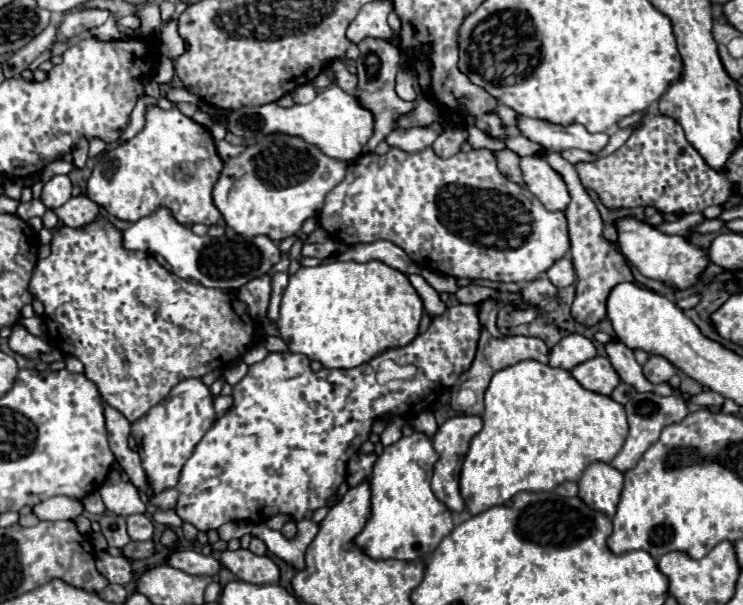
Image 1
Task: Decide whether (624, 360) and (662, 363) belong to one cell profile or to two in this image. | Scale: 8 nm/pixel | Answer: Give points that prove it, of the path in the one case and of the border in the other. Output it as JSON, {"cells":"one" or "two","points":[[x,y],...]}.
{"cells":"two","points":[[643,365],[645,377],[650,382],[653,382],[654,384],[669,382]]}

